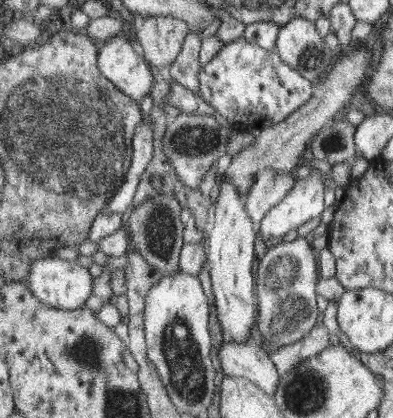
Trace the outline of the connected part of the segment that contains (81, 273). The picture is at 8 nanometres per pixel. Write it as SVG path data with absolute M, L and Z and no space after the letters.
M54 256L39 258L32 262L27 276L28 290L34 298L57 310L74 311L76 308L84 308L86 298L92 292L92 278L88 269L76 264L76 261L62 260Z

